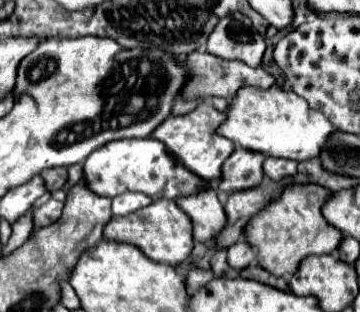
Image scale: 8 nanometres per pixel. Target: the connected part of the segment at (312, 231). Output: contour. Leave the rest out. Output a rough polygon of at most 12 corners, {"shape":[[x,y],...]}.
{"shape":[[289,183],[243,231],[257,263],[289,277],[343,233],[321,215],[329,191]]}

